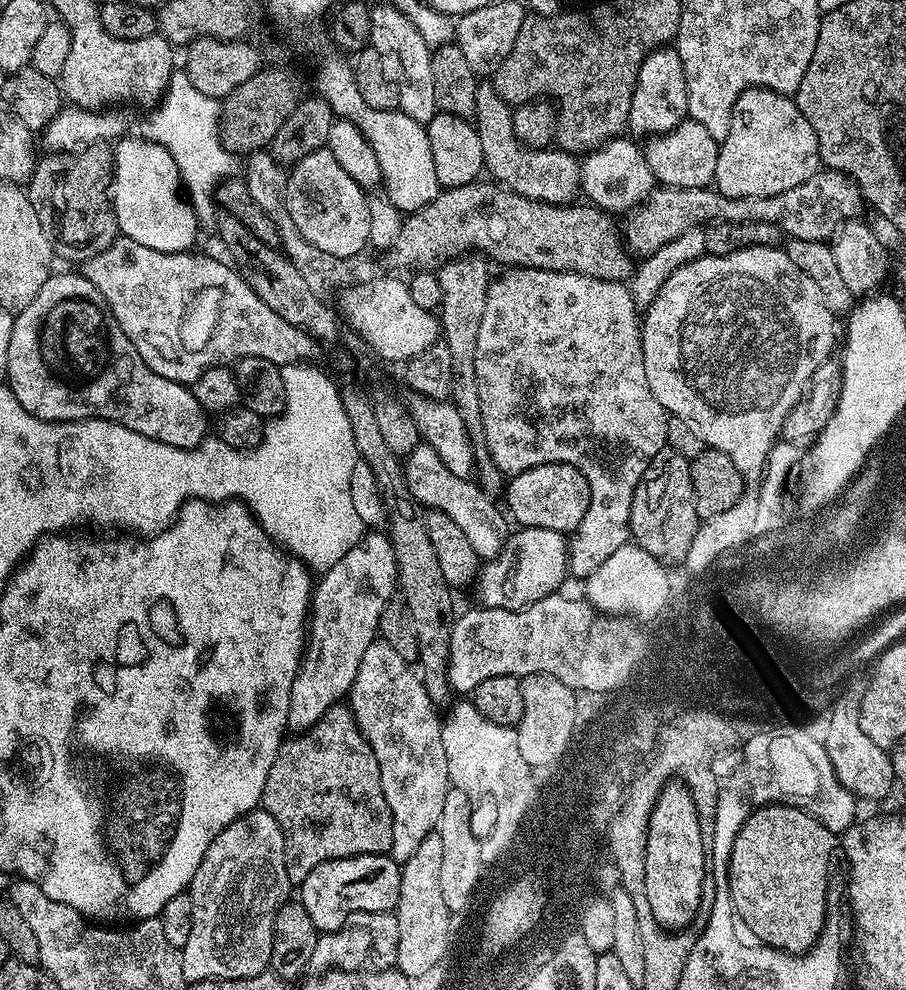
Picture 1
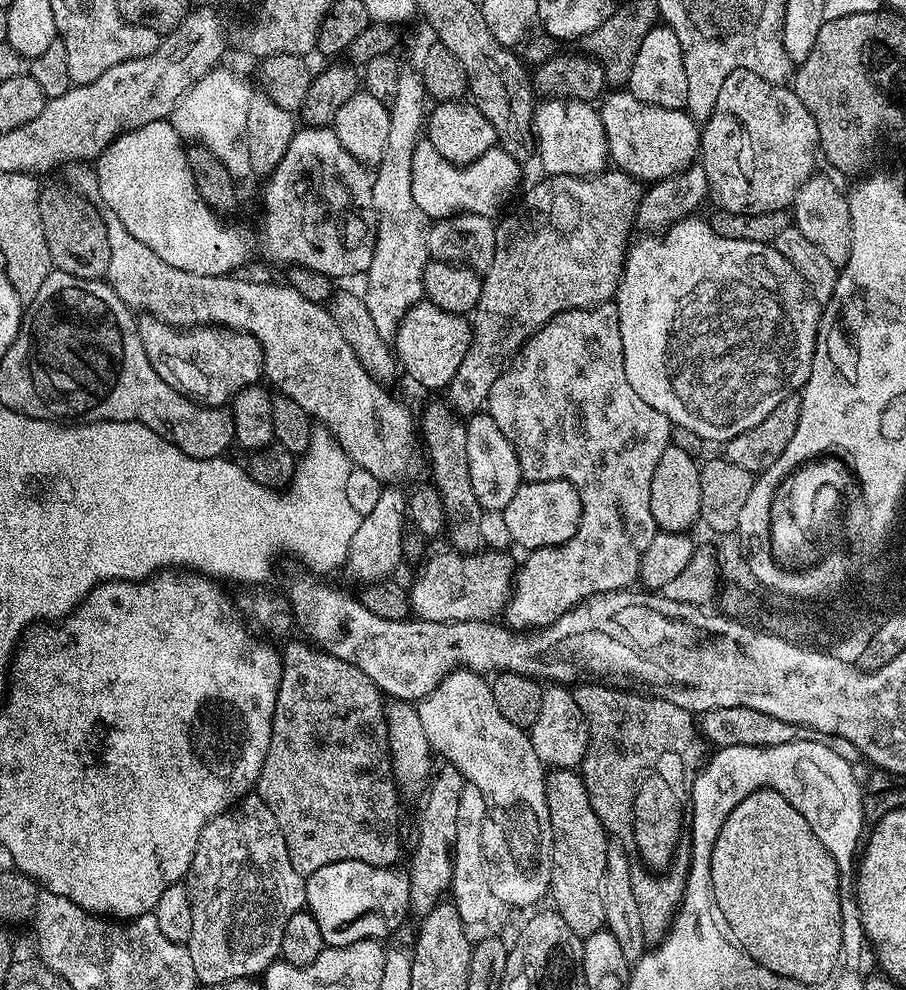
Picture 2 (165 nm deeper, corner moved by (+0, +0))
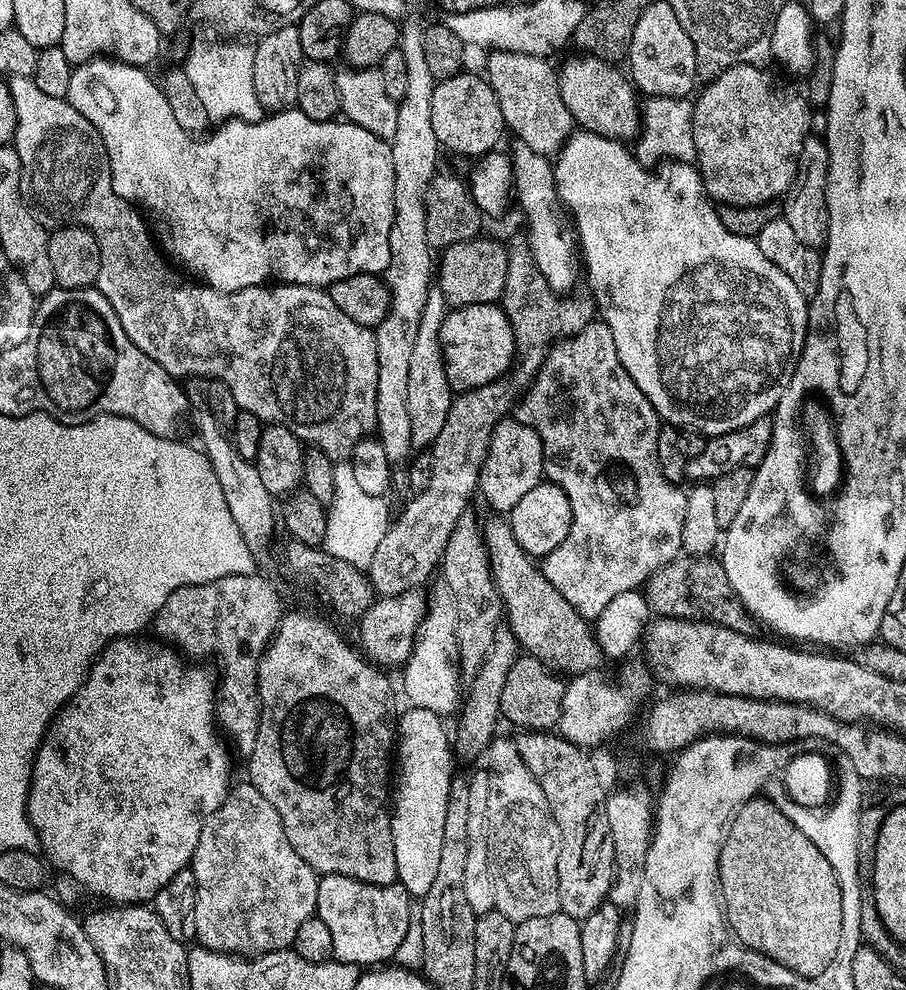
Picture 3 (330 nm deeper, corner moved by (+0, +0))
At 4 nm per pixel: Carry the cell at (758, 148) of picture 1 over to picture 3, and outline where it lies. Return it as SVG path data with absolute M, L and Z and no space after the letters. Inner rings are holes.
M739 64L727 68L720 75L711 77L704 89L699 89L700 97L698 92L692 105L696 151L694 163L700 169L704 188L717 205L758 206L771 200L780 200L792 187L796 177L798 158L810 135L810 104L801 93L800 97L796 92L779 88L764 71L763 67L755 64Z

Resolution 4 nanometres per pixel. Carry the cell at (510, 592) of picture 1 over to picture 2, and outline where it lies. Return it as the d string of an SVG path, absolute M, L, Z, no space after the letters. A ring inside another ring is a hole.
M455 550L429 555L419 565L420 573L408 588L410 612L415 619L426 622L466 622L467 620L495 621L508 603L514 583L514 564L504 552L481 550L475 554L461 554Z

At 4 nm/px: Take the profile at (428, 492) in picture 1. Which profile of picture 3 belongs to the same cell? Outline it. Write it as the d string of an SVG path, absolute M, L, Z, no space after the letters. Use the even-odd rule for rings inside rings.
M10 76L7 77L6 83L10 94L14 98L14 114L16 115L14 147L20 159L20 193L24 196L24 203L28 205L38 223L46 229L55 230L79 225L79 227L88 228L92 231L100 247L100 265L98 266L98 278L94 286L103 294L106 302L110 302L110 306L114 306L114 314L118 314L118 322L122 322L122 330L126 330L130 342L134 342L134 346L138 346L138 350L142 350L142 354L154 358L154 362L158 362L158 366L162 366L162 370L166 370L171 376L177 378L192 376L188 378L219 380L230 390L239 411L254 414L264 424L286 426L305 445L321 448L333 462L347 461L351 457L356 443L365 439L376 426L378 350L376 349L376 337L373 329L358 326L358 322L346 318L346 314L342 314L342 310L338 310L338 306L334 306L334 302L328 297L327 291L322 288L276 282L271 286L247 288L237 292L219 292L209 288L203 282L183 284L179 276L181 273L162 255L161 249L158 247L157 241L154 239L140 209L131 200L123 200L118 194L118 190L114 190L114 182L110 174L110 158L106 154L106 146L94 125L86 118L82 118L82 114L78 114L78 110L74 110L74 106L68 99L54 98L51 94L45 94L43 90L38 90L38 86L32 81L31 76Z

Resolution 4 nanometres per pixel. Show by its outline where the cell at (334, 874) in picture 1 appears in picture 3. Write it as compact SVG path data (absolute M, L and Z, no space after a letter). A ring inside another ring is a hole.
M342 874L320 876L319 881L316 915L322 918L322 922L326 922L326 927L334 937L335 959L341 964L357 966L380 966L391 961L406 934L406 926L410 926L410 910L413 905L410 903L408 891L398 882L395 884L367 884Z

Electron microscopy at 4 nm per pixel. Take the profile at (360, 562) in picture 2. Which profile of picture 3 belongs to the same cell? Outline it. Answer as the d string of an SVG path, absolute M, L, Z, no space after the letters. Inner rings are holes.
M439 290L429 291L426 306L422 306L422 322L418 322L418 335L414 341L414 351L410 358L410 378L406 393L406 407L410 414L410 438L412 447L424 450L433 440L442 434L442 426L446 426L446 414L450 414L450 406L454 393L446 378L444 365L444 347L440 345L442 322L448 317L450 305Z

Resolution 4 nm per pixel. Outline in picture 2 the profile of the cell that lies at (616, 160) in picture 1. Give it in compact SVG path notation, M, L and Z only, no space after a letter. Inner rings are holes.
M544 98L532 113L534 152L540 155L540 164L550 176L594 176L609 167L608 139L599 111L589 101L571 98Z

